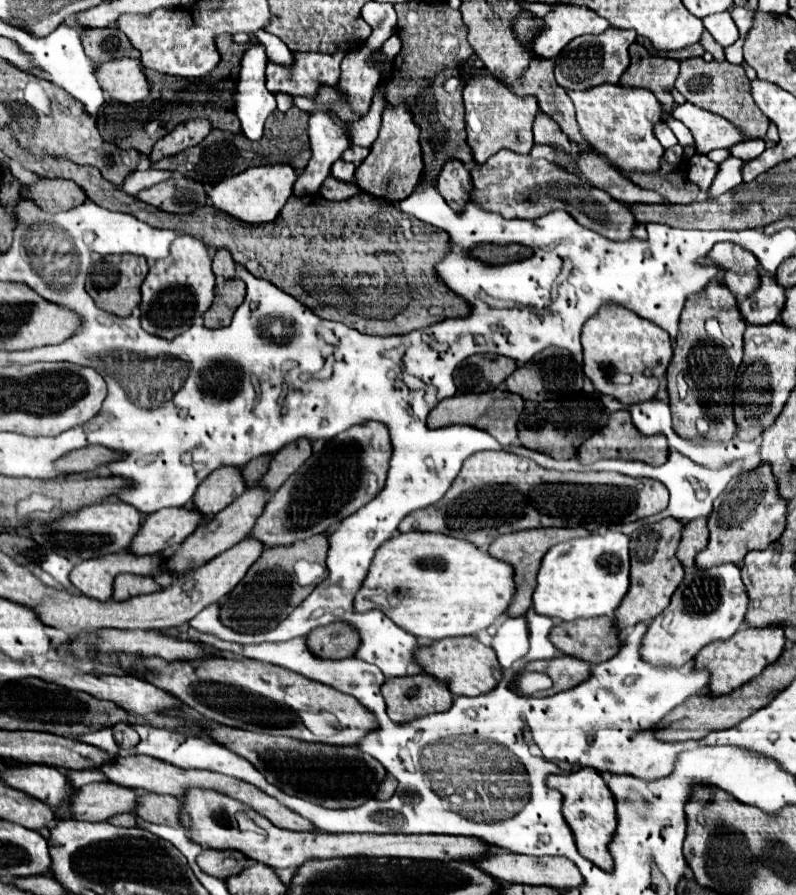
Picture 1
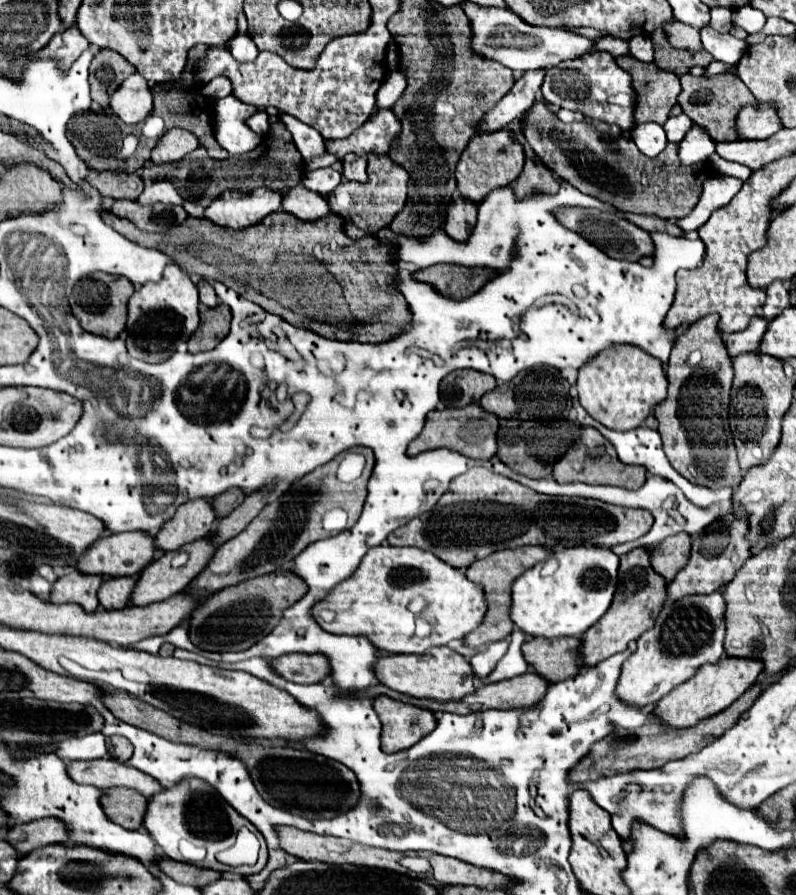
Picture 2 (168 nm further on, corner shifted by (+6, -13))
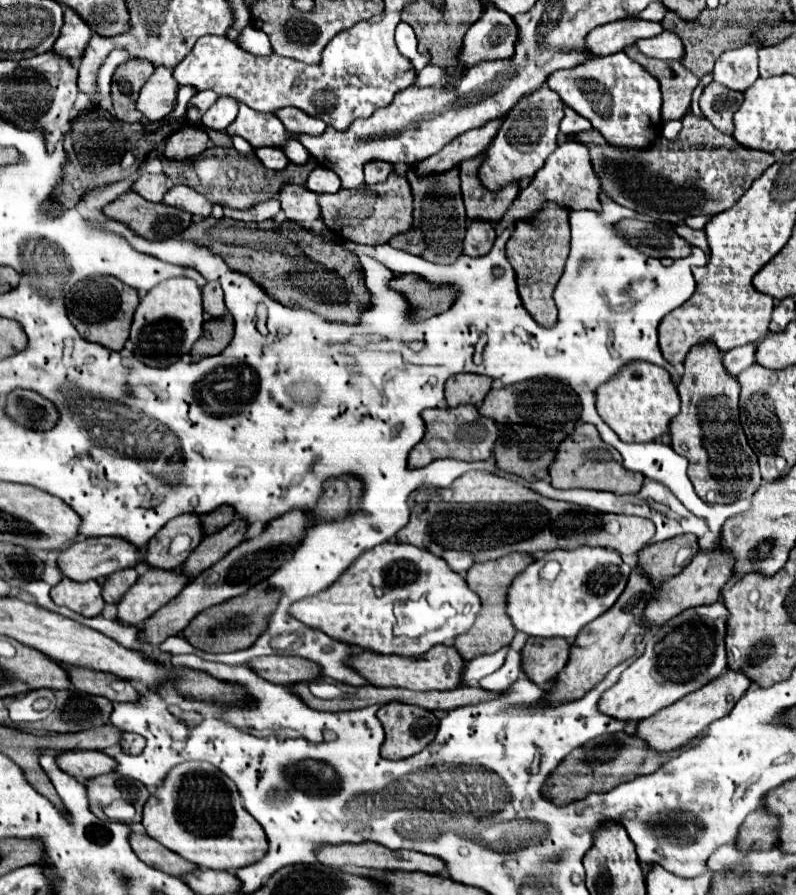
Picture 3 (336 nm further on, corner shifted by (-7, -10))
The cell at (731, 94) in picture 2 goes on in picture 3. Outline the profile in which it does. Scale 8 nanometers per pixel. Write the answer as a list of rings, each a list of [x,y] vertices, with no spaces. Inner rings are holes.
[[[712,81],[700,97],[700,109],[702,109],[704,117],[714,123],[716,129],[730,135],[732,127],[734,127],[732,115],[738,111],[742,99],[744,99],[742,93],[732,91],[728,87]]]

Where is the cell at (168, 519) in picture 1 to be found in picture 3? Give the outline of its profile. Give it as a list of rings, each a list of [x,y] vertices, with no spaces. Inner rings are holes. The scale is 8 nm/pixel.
[[[92,537],[92,539],[82,539],[76,541],[74,545],[70,545],[68,549],[58,553],[58,569],[62,571],[64,577],[72,579],[72,581],[90,581],[90,579],[98,579],[98,577],[106,577],[114,571],[122,571],[128,567],[134,567],[140,559],[140,553],[136,551],[136,547],[124,543],[122,539],[110,539],[110,537]]]

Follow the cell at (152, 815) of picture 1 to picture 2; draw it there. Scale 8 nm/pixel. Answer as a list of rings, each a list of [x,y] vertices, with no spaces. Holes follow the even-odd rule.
[[[111,788],[101,796],[101,804],[109,818],[123,828],[143,830],[143,820],[147,812],[147,798],[135,790]]]

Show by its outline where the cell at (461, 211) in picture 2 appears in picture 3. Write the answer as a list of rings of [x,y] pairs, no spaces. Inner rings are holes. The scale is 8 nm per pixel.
[[[470,223],[464,239],[464,255],[480,257],[486,255],[494,245],[496,233],[492,223]]]

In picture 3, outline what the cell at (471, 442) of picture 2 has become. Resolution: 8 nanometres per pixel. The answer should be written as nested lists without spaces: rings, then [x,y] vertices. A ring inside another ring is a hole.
[[[460,405],[456,409],[424,409],[422,419],[426,423],[426,435],[408,455],[410,469],[420,469],[442,457],[452,457],[458,461],[480,461],[492,455],[492,447],[498,437],[496,423],[488,417],[480,417],[472,405]]]

